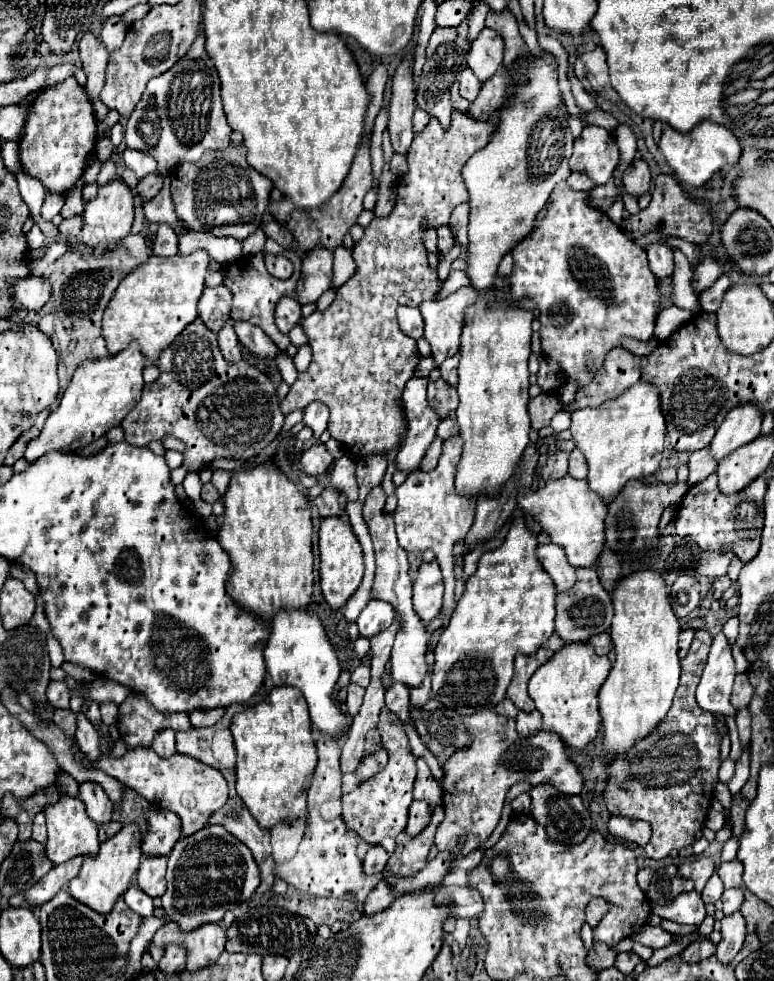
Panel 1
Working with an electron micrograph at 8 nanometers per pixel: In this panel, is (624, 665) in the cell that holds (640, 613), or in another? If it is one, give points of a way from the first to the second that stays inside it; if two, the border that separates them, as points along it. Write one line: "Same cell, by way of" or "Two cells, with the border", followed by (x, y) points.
Same cell, by way of (630, 641)

